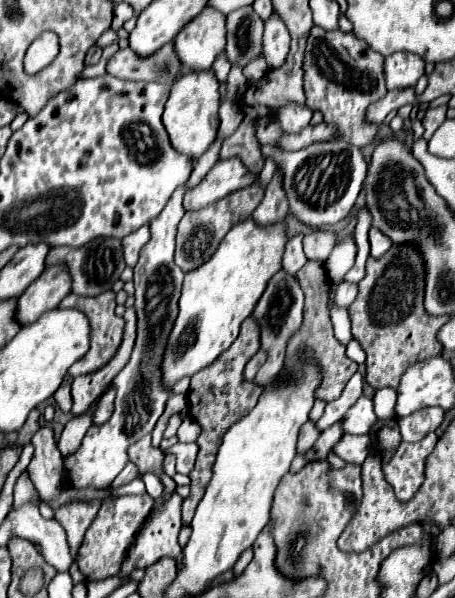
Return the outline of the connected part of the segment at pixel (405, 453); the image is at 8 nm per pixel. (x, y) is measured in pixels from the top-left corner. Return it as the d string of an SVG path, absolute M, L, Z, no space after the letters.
M431 432L421 442L401 442L393 458L383 464L387 482L393 486L399 500L411 500L425 480L425 460L433 452L437 436Z

